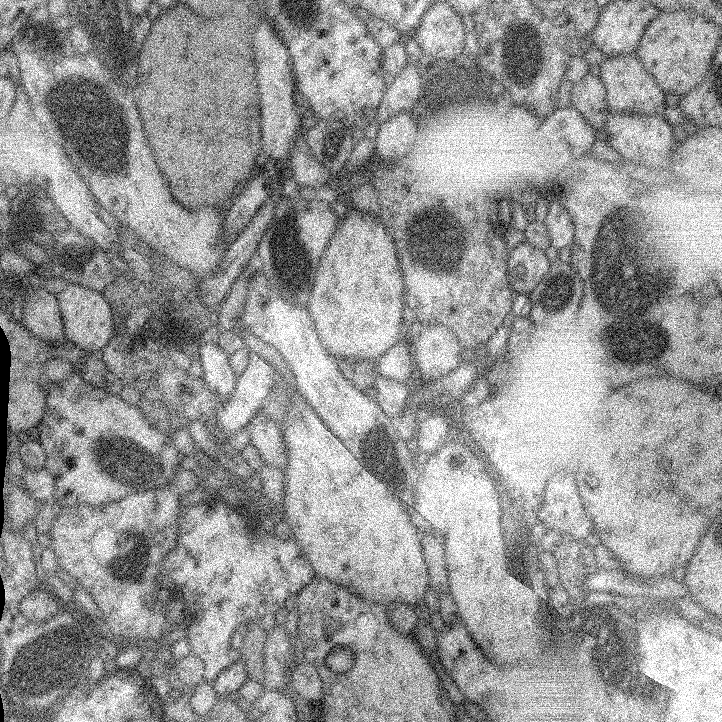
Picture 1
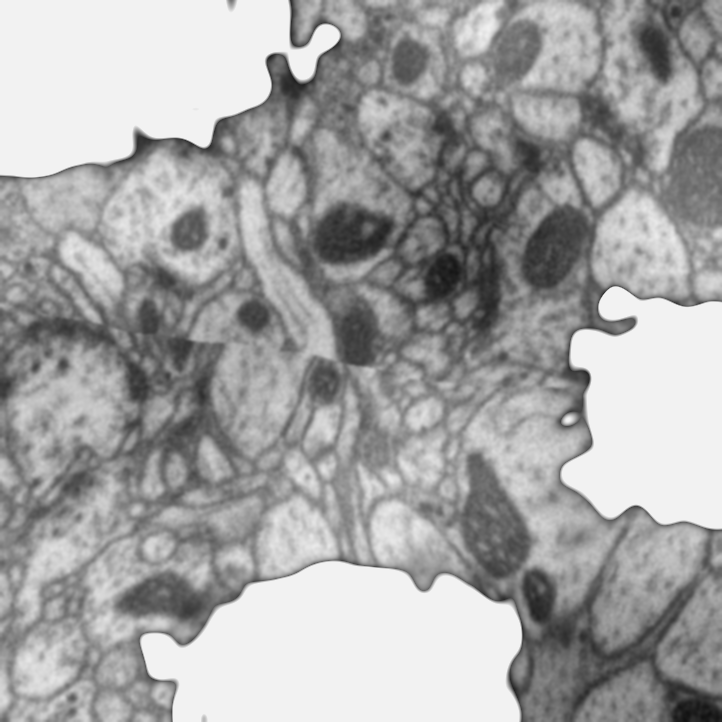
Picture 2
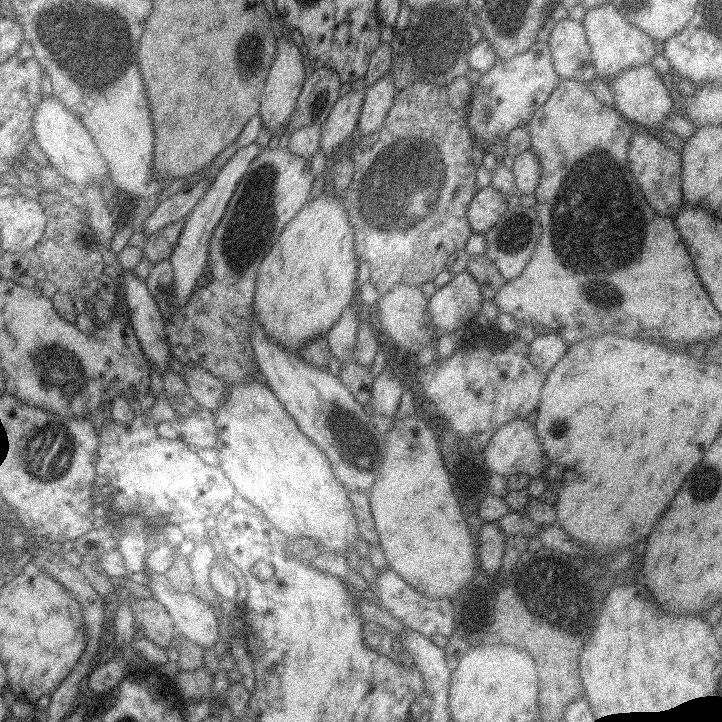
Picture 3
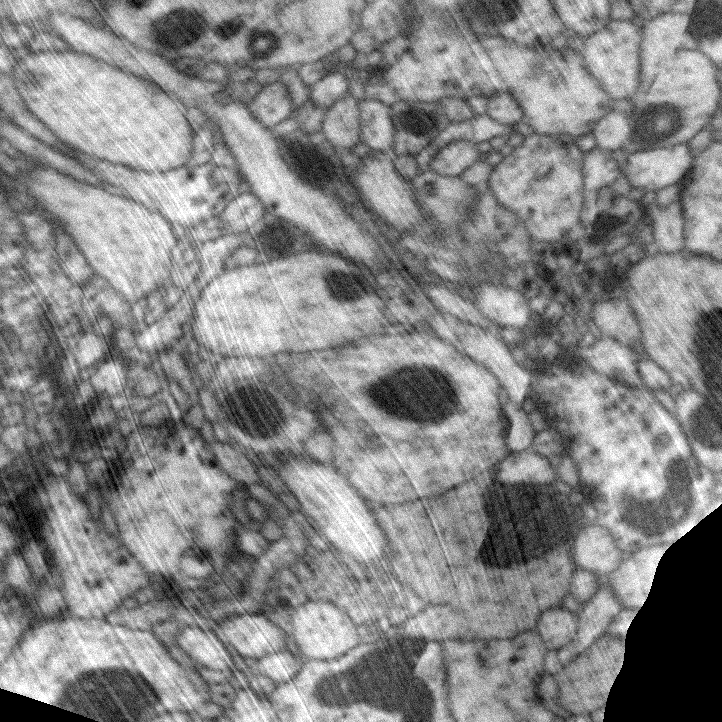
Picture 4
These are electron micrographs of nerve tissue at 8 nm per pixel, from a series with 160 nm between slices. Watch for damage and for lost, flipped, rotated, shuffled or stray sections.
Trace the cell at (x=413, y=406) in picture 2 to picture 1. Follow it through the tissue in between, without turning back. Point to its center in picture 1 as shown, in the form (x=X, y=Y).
(x=562, y=511)

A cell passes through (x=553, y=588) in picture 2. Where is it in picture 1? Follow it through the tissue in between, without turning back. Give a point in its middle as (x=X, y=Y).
(x=660, y=458)

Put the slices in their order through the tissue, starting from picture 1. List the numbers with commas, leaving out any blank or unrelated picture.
1, 3, 4, 2

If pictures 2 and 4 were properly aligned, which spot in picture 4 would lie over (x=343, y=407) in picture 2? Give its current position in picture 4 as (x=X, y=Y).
(x=245, y=203)

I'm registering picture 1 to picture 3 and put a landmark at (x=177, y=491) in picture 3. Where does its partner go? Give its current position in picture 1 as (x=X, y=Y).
(x=257, y=581)

